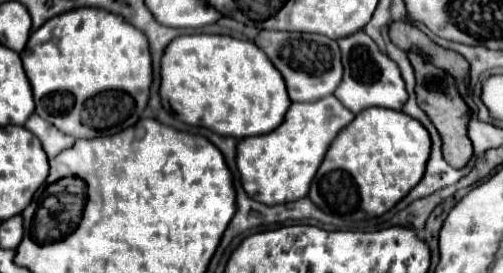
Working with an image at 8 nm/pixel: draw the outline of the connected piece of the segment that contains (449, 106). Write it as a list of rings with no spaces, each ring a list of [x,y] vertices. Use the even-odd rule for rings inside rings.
[[[408,53],[408,59],[410,59],[410,63],[414,67],[414,73],[416,73],[416,97],[418,97],[418,105],[426,111],[426,115],[430,117],[430,121],[434,123],[434,127],[442,135],[442,143],[444,143],[442,145],[442,153],[444,153],[444,159],[452,167],[456,167],[456,169],[466,167],[466,163],[474,155],[472,143],[468,139],[468,123],[472,119],[472,111],[464,103],[464,99],[460,97],[460,93],[456,89],[454,77],[448,75],[446,71],[434,67],[432,63],[426,63],[426,59],[422,59],[422,55],[418,55],[418,53]]]

